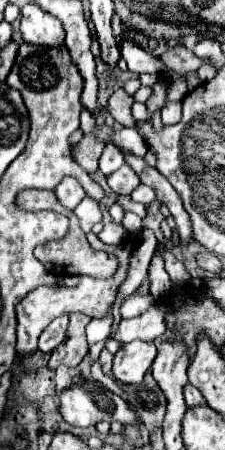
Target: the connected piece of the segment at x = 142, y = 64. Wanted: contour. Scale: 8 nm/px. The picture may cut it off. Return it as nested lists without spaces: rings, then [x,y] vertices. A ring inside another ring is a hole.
[[[124,39],[120,43],[120,49],[122,49],[122,57],[126,59],[128,63],[128,69],[134,73],[134,75],[142,75],[142,73],[150,73],[150,75],[156,75],[158,79],[166,79],[168,83],[174,83],[178,79],[188,79],[188,73],[180,75],[172,69],[168,69],[160,59],[152,57],[150,53],[146,53],[140,45],[136,45],[134,41],[130,39]]]

